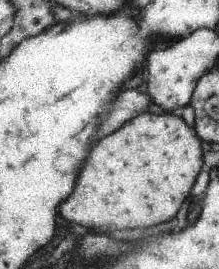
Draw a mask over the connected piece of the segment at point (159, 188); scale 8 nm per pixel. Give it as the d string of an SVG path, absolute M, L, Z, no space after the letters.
M144 112L92 148L84 174L76 176L76 194L60 214L96 230L150 228L176 216L202 168L202 148L180 113Z

